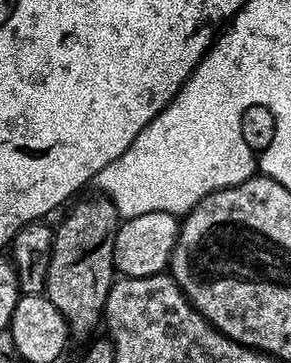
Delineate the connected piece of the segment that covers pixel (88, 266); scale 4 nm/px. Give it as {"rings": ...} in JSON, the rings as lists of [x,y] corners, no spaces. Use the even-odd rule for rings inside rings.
{"rings":[[[106,197],[95,198],[73,202],[67,208],[68,216],[61,221],[60,228],[55,228],[52,240],[46,294],[68,323],[73,340],[87,340],[93,334],[91,331],[101,326],[106,297],[114,282],[115,235],[122,220],[115,205]]]}

